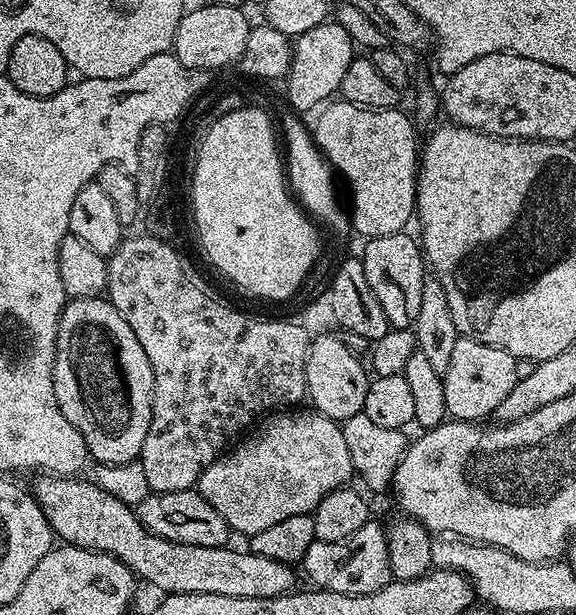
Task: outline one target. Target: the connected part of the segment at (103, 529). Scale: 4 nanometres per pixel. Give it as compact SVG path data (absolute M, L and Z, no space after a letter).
M41 474L33 484L31 495L36 501L37 505L43 510L44 516L47 518L49 524L52 526L54 533L64 542L74 544L81 548L91 548L98 552L111 553L122 565L132 574L142 576L142 581L159 586L166 594L174 592L194 592L195 594L223 594L224 596L238 596L239 598L275 598L276 596L284 596L286 592L294 591L295 584L293 584L294 569L283 562L275 562L275 558L263 558L258 552L246 550L246 552L236 552L233 546L222 546L220 548L212 548L211 546L191 546L190 544L180 544L179 542L171 542L162 536L156 536L153 532L148 532L138 519L136 511L128 504L125 504L113 495L107 493L99 486L89 483L88 481L75 476L64 477L56 474Z

